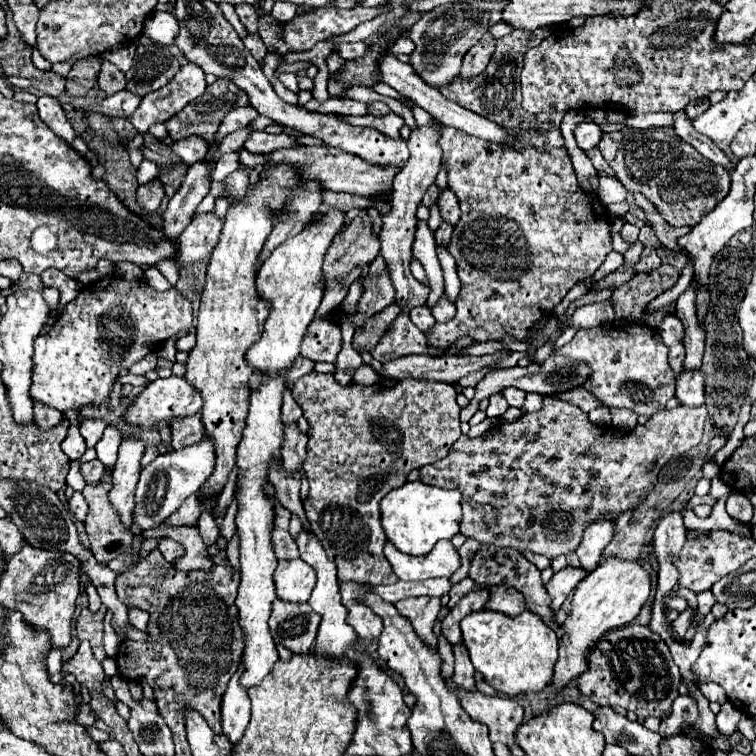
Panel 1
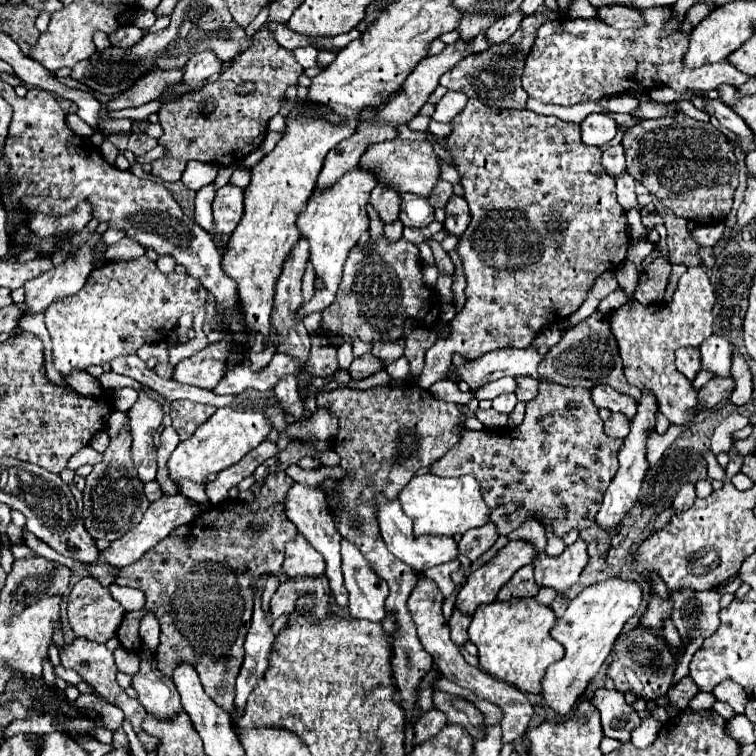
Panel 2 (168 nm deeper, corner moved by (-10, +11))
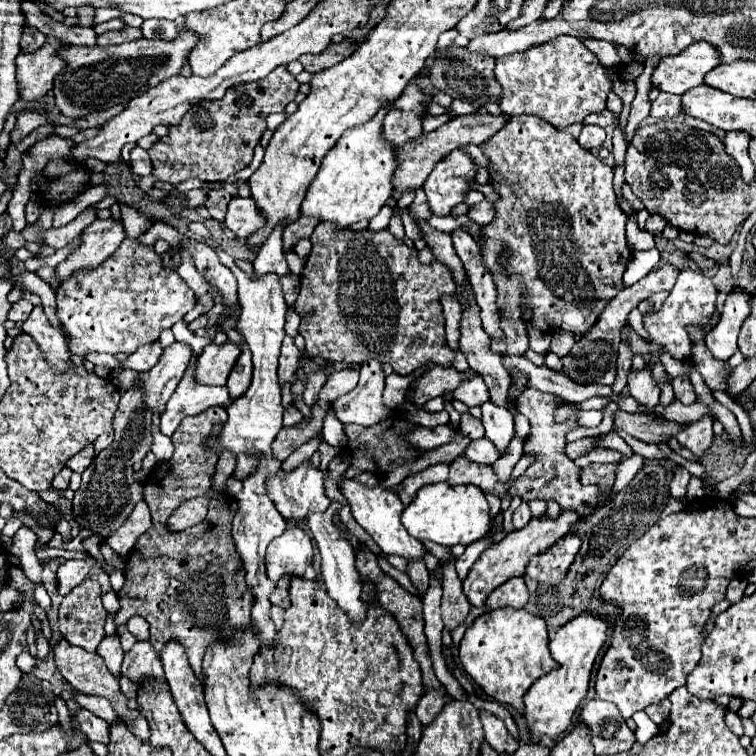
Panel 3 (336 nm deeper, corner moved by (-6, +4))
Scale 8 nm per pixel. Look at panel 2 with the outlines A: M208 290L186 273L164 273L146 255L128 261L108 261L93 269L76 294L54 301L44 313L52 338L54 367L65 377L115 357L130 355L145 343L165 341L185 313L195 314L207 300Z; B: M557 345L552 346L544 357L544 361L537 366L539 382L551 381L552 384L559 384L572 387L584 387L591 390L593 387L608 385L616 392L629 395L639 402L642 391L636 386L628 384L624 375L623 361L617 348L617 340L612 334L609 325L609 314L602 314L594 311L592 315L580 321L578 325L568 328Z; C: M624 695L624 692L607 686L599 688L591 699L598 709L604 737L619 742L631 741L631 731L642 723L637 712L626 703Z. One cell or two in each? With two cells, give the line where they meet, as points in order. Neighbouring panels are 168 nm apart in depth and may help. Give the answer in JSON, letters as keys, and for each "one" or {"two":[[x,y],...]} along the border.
{"A":"one","B":"one","C":"one"}

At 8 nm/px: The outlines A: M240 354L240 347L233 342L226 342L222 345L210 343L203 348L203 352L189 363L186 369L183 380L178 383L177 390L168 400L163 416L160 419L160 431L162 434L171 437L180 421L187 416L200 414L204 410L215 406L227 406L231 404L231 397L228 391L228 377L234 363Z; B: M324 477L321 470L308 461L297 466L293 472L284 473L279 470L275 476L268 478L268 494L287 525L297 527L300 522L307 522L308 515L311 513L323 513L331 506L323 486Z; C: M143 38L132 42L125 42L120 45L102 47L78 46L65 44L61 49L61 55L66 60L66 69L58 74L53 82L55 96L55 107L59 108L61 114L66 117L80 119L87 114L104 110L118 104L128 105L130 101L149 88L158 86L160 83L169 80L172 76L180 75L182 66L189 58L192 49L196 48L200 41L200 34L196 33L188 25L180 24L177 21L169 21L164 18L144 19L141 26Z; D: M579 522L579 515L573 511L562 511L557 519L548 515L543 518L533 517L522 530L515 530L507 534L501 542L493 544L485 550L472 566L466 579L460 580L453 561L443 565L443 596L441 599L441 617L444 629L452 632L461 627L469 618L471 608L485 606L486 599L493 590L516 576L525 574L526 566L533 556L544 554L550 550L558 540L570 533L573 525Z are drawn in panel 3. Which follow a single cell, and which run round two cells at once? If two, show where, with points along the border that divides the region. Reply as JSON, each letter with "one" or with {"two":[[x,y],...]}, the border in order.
{"A":{"two":[[195,361],[193,377],[198,383],[224,386]]},"B":"one","C":{"two":[[178,25],[176,34],[171,39],[143,37]]},"D":{"two":[[463,581],[462,592],[472,607]]}}

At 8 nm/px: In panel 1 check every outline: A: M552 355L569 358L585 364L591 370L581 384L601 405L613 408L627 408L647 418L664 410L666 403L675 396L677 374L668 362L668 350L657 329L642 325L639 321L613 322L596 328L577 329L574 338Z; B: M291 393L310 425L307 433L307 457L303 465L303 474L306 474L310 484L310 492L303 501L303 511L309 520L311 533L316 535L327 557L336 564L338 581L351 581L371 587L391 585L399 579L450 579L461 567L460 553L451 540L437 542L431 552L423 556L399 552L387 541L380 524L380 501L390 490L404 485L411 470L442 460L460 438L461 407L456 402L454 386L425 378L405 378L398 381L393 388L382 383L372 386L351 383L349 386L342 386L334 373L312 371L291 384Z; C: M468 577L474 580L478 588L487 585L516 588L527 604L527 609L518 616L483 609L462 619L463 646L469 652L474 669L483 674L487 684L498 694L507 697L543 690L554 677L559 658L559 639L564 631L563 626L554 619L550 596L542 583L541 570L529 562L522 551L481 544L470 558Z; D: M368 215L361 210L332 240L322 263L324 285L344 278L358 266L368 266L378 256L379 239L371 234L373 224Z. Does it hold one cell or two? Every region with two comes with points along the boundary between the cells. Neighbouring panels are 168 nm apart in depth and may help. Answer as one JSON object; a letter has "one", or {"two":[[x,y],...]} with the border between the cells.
{"A":"one","B":{"two":[[386,540],[383,553],[389,562],[391,570],[398,579]]},"C":{"two":[[526,609],[533,611],[560,637]]},"D":"one"}

